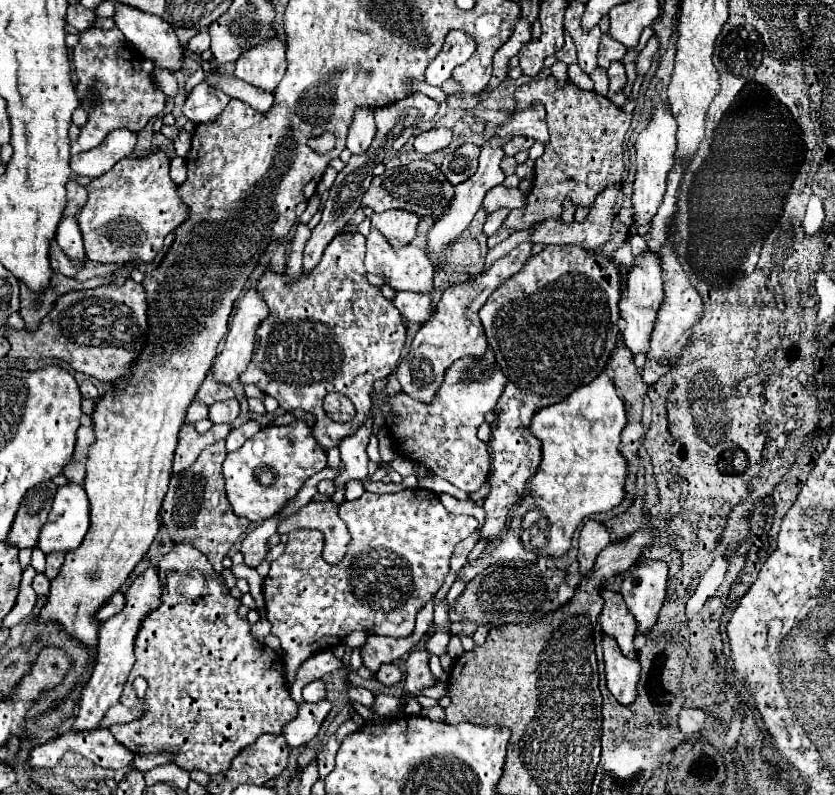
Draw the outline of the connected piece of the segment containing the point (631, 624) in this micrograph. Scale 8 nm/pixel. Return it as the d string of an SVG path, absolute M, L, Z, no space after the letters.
M603 589L601 597L605 599L605 605L603 605L603 611L599 617L603 633L615 637L621 651L627 657L631 657L635 653L633 637L637 635L637 621L633 621L633 615L629 613L629 609L623 603L623 597L619 593Z

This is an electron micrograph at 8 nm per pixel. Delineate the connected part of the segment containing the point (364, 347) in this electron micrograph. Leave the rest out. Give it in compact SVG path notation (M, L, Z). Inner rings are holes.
M343 231L327 245L323 259L309 275L301 273L297 281L289 281L287 273L275 275L267 269L257 283L257 291L269 305L269 317L265 317L261 327L257 327L255 353L247 371L241 375L241 383L257 385L263 393L275 397L279 407L287 411L305 409L313 413L317 417L317 433L313 433L313 437L325 451L337 447L343 437L357 433L357 429L369 419L373 383L385 379L397 367L401 349L405 345L405 325L401 313L381 295L379 287L373 287L365 277L365 253L366 237L361 233ZM329 391L343 393L353 401L357 409L353 421L335 423L325 415L321 405Z

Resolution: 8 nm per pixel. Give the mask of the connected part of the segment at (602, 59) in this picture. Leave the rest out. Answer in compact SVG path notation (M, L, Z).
M603 19L601 23L599 23L599 27L601 27L601 45L599 45L599 67L609 67L609 63L611 61L621 61L623 59L623 55L627 53L627 49L625 49L625 45L621 45L619 41L613 41L611 37L609 37L609 19Z

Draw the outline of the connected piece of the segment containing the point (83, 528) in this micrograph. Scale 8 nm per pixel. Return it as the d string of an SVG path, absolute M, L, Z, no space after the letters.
M67 483L55 493L51 513L39 535L43 553L77 549L89 529L89 499L81 485Z

